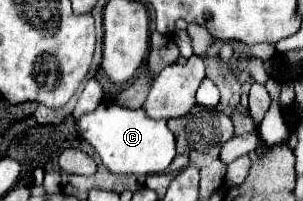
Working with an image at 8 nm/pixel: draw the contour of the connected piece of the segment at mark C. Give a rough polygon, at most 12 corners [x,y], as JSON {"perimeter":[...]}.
{"perimeter":[[113,103],[77,131],[115,175],[163,173],[167,121]]}

